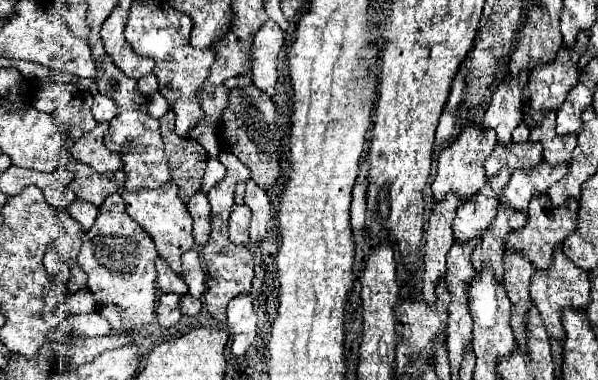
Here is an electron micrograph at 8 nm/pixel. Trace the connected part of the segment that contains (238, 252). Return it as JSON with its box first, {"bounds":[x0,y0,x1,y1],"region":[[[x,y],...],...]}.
{"bounds":[202,151,254,321],"region":[[[222,151],[218,155],[218,159],[226,167],[226,175],[220,183],[216,183],[216,187],[212,187],[212,191],[208,191],[208,203],[212,207],[212,233],[210,233],[208,243],[202,247],[202,263],[204,263],[206,275],[208,275],[206,291],[204,291],[206,309],[214,319],[226,321],[228,301],[242,295],[242,293],[250,293],[252,277],[254,277],[254,259],[252,259],[252,253],[248,251],[248,247],[234,245],[228,239],[228,215],[230,215],[232,205],[234,205],[234,187],[238,181],[246,181],[250,177],[250,171],[232,153]]]}

